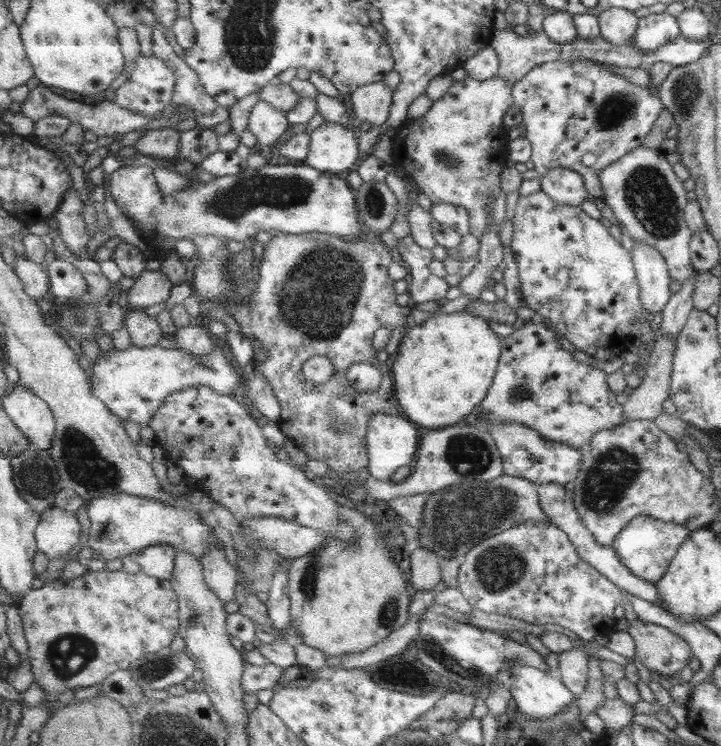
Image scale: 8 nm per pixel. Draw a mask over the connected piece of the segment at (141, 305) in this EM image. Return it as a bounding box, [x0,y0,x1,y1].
[124,272,173,310]

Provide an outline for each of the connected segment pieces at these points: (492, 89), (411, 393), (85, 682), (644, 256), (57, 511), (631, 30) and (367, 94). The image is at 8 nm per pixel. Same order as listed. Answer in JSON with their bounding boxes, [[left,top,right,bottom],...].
[[392,77,512,239],[392,310,499,429],[19,570,180,694],[629,241,671,317],[36,508,81,559],[596,8,637,46],[349,81,396,125]]

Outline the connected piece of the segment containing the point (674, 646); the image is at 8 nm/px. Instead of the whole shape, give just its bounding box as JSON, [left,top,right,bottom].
[621,600,692,676]

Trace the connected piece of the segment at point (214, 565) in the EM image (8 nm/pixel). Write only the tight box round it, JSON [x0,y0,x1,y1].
[202,547,240,602]

